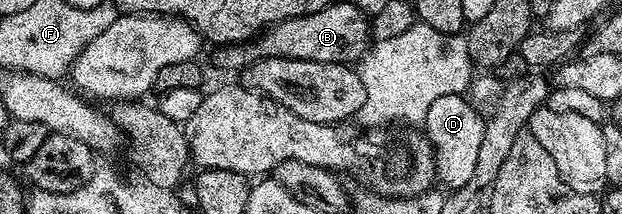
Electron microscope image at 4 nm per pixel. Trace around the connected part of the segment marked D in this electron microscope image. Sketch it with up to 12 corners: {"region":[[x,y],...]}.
{"region":[[463,94],[436,99],[423,131],[446,189],[473,176],[486,126]]}

